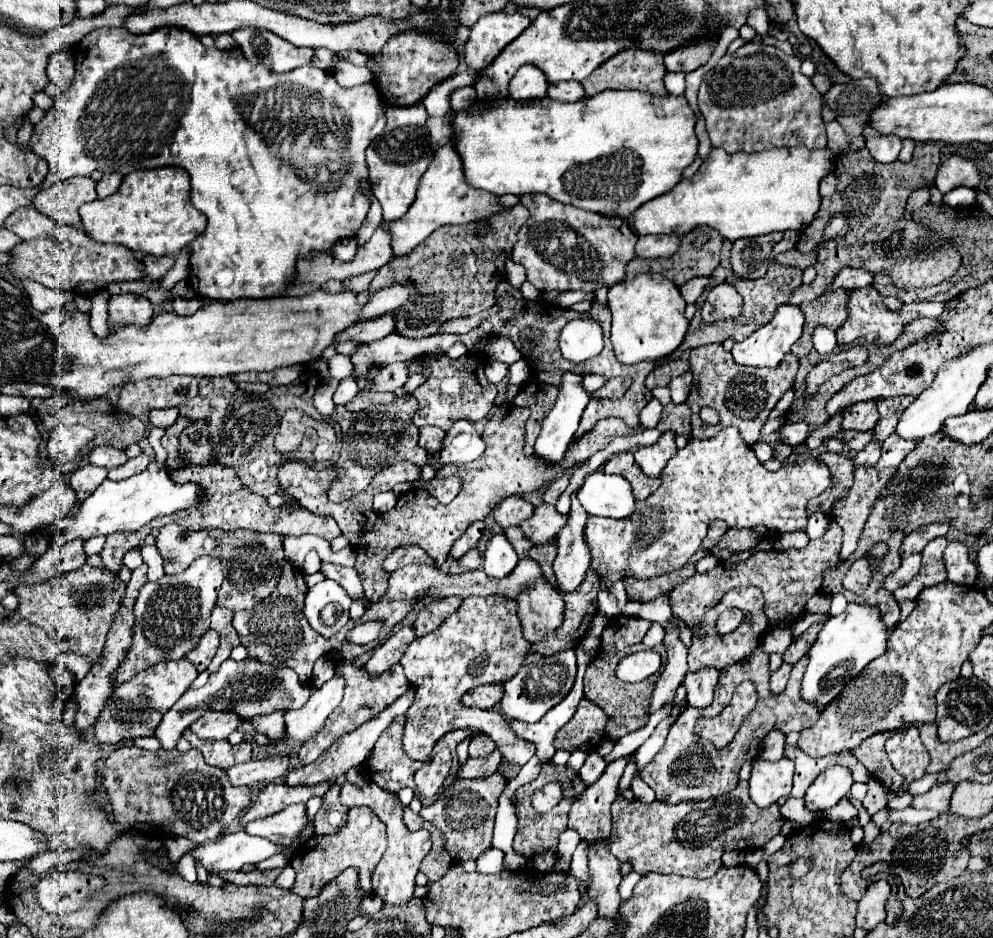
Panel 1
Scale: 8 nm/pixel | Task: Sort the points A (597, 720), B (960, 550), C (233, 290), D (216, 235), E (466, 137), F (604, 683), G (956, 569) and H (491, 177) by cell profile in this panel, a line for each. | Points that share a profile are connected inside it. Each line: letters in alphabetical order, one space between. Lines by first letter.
A
B G
C D
E H
F

